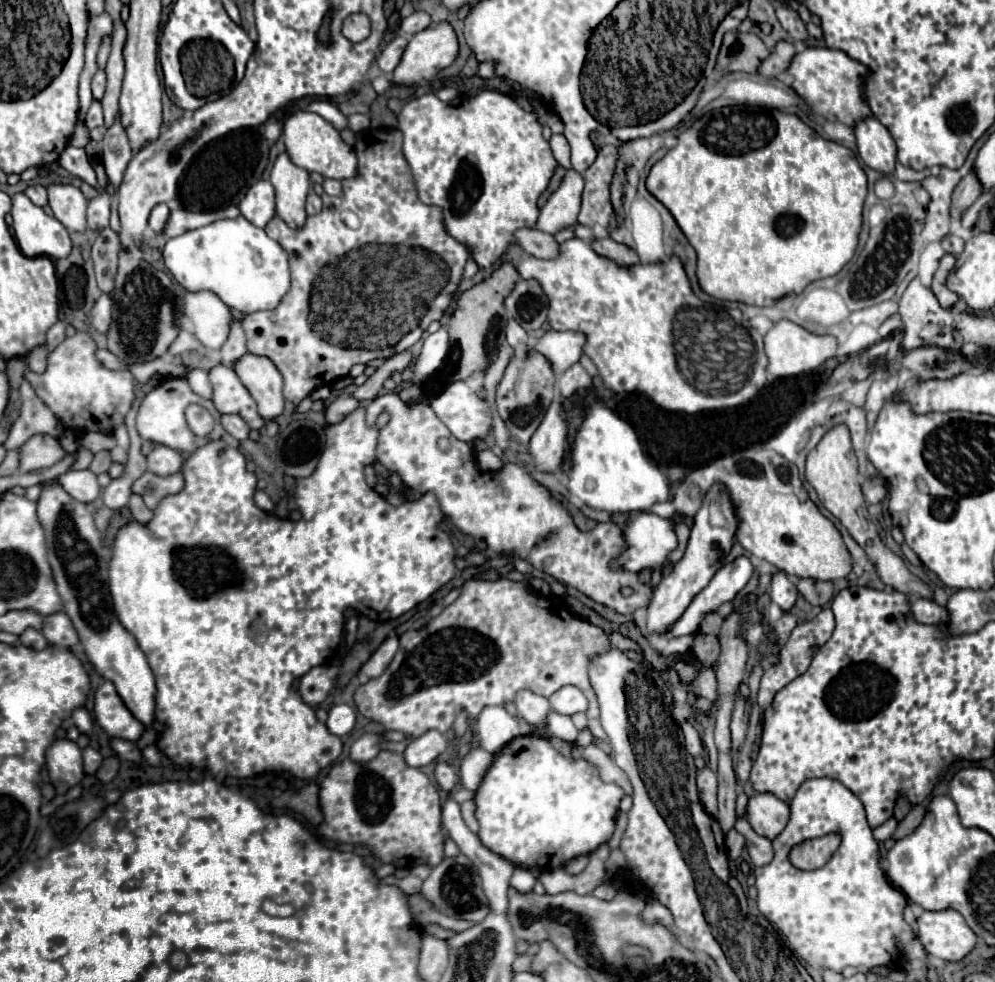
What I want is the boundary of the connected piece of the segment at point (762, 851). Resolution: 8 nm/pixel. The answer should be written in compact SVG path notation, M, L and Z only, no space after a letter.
M739 818L737 824L735 824L735 828L745 836L745 840L747 840L745 848L747 848L747 854L749 854L749 858L751 858L751 862L755 866L763 866L765 862L771 862L773 860L773 846L771 846L771 840L769 838L759 836L749 826L749 822L745 818Z

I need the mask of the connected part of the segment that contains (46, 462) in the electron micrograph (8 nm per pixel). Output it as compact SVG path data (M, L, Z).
M35 434L19 448L19 454L21 472L35 472L39 468L51 468L53 464L57 464L65 456L65 450L61 448L57 438L49 434Z

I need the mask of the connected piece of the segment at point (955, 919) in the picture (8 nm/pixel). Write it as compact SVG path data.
M953 908L923 912L917 920L917 934L929 956L943 960L961 960L977 942L975 932Z

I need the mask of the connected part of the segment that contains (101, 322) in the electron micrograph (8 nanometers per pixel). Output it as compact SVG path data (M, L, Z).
M101 294L101 298L95 302L91 310L91 326L97 332L105 334L109 330L109 322L111 322L111 298L107 294Z

